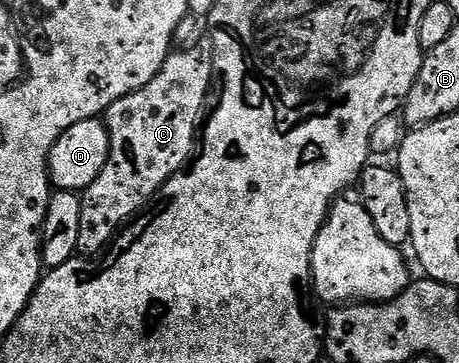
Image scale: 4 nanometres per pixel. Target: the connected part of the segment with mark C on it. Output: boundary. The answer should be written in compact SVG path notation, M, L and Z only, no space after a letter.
M206 43L194 45L179 53L171 52L152 83L124 95L124 99L116 99L106 109L104 120L110 133L110 154L104 171L81 194L79 254L101 254L119 230L161 193L167 179L186 168L196 153L202 108L213 81L215 84L213 48Z

